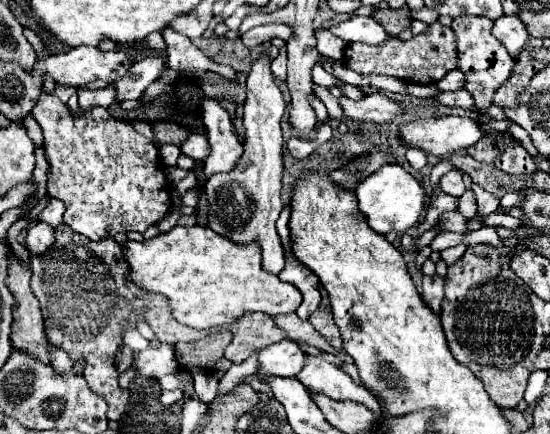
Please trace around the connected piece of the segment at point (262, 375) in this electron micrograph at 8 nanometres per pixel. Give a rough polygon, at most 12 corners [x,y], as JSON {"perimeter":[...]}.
{"perimeter":[[281,340],[259,350],[257,378],[293,378],[307,354]]}

